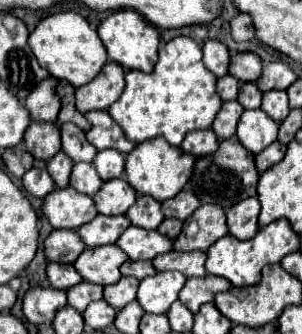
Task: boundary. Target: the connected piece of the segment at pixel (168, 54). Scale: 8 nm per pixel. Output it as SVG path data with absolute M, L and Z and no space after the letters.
M176 37L162 45L160 59L152 73L138 69L126 73L126 89L120 99L110 105L108 113L124 127L124 135L134 143L164 137L170 145L180 145L188 131L210 129L214 123L224 103L216 91L216 81L218 77L202 63L200 45L190 37Z

